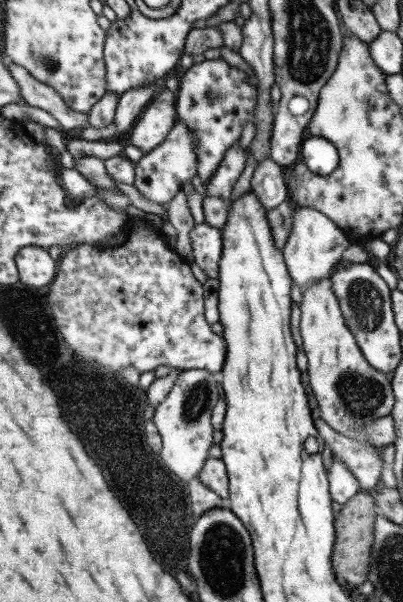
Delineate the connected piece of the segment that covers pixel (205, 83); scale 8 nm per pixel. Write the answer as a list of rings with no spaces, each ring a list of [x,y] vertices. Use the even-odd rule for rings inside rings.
[[[221,58],[191,64],[178,82],[174,97],[175,112],[177,120],[186,123],[195,136],[196,177],[203,186],[215,173],[229,146],[239,141],[242,124],[253,121],[255,96],[256,89],[250,78]]]

